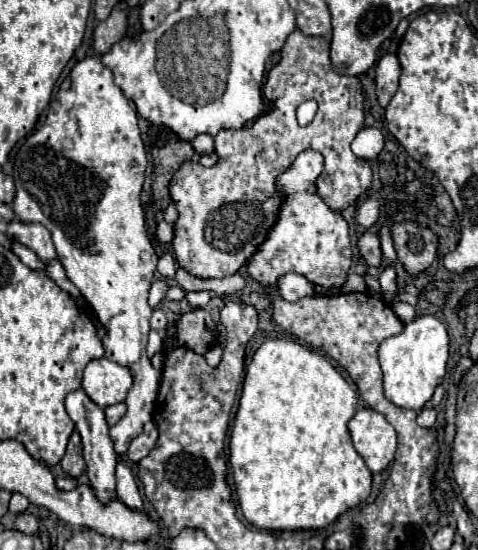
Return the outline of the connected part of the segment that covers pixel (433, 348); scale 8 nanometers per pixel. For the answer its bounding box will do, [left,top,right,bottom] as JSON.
[379,317,449,411]

